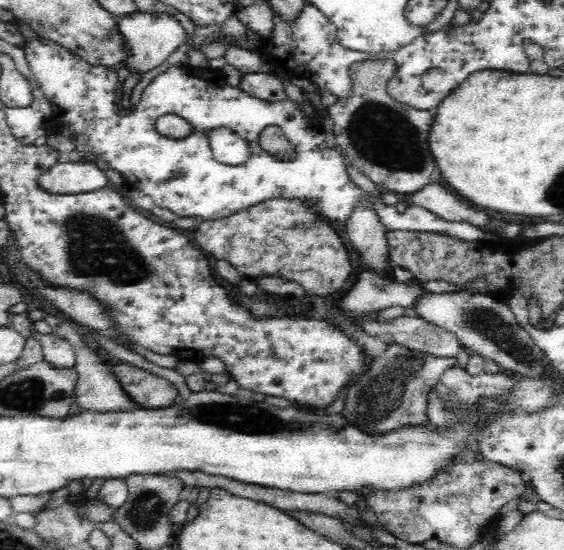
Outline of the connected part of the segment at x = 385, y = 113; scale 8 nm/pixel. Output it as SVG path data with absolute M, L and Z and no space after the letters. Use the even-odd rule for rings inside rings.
M387 57L377 60L357 60L350 66L351 95L333 103L331 107L327 107L327 111L334 121L336 148L344 156L344 162L351 172L366 176L386 191L414 193L429 184L429 177L435 171L435 163L427 145L427 135L433 115L429 110L411 108L391 97L387 92L386 83L395 69L395 63Z

